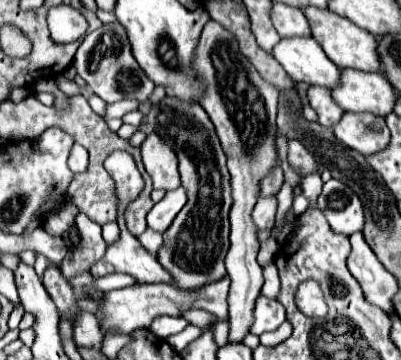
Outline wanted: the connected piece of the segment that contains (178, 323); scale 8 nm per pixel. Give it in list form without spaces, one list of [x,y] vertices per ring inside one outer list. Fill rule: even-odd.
[[[161,316],[161,318],[155,318],[153,324],[151,324],[151,332],[157,334],[159,338],[165,338],[165,336],[171,336],[171,334],[177,334],[181,332],[189,322],[179,316],[179,318],[167,318],[167,316]]]

